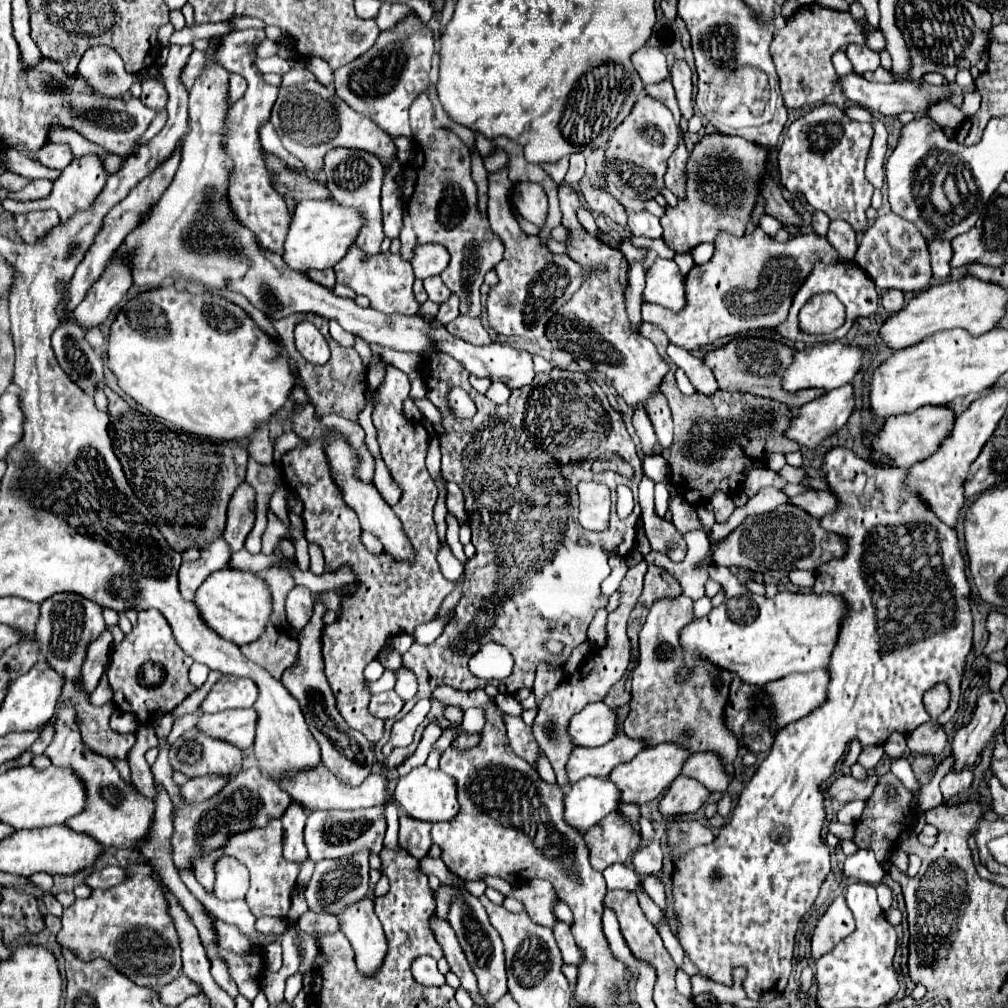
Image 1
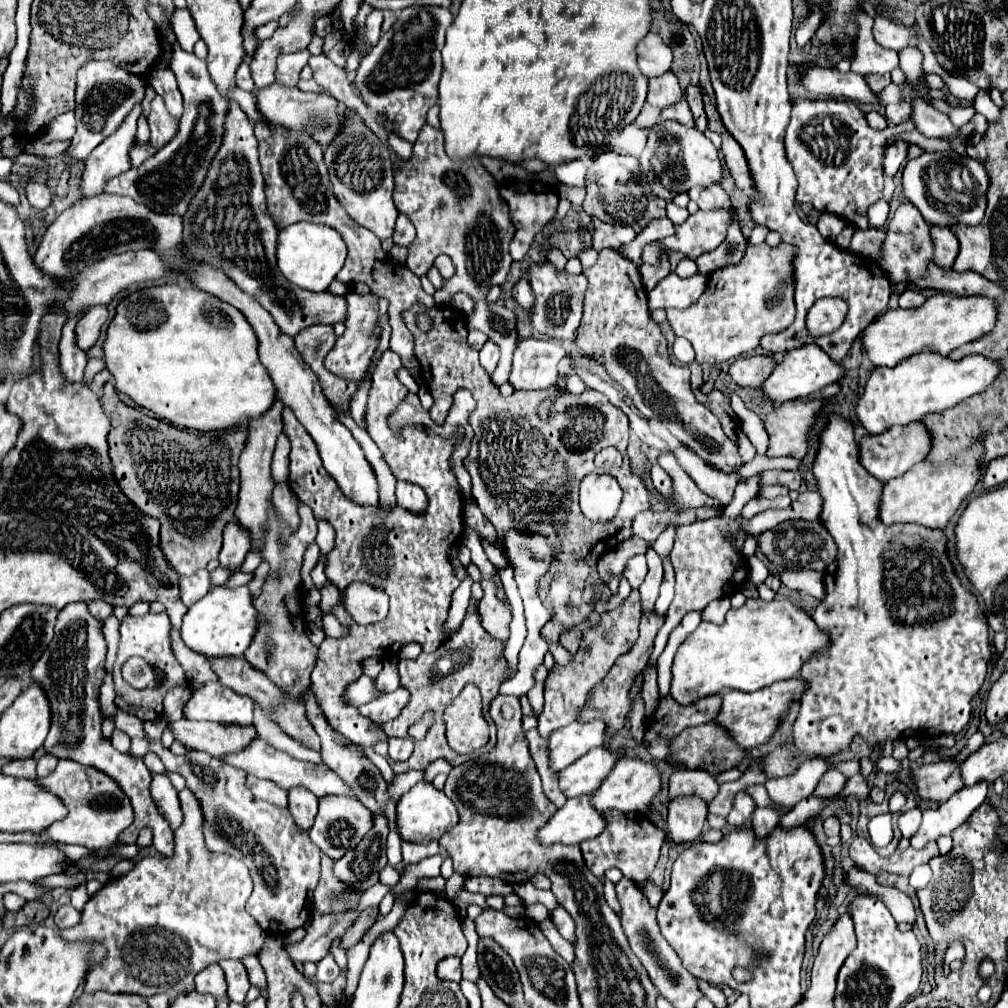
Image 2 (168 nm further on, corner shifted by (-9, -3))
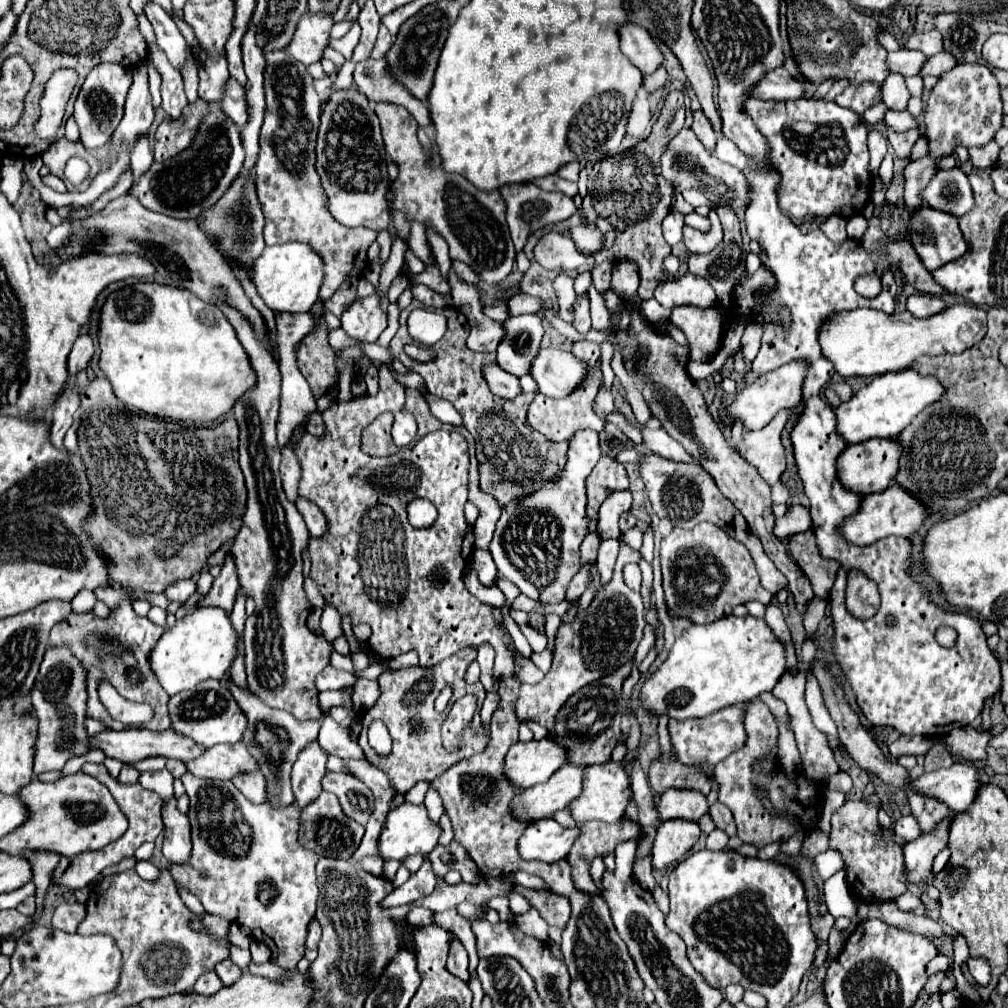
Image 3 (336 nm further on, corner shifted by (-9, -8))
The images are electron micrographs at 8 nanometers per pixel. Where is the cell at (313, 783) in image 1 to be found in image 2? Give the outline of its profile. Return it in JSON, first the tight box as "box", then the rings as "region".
{"box":[223,737,353,799],"region":[[[257,737],[247,749],[243,749],[241,753],[233,753],[233,755],[225,755],[223,757],[225,763],[233,765],[233,767],[239,767],[243,771],[247,771],[249,775],[255,775],[255,777],[261,777],[261,779],[269,779],[277,785],[281,785],[281,789],[293,789],[293,787],[305,787],[309,791],[315,793],[317,799],[321,797],[327,797],[327,795],[343,795],[343,797],[353,797],[353,791],[349,789],[349,785],[345,785],[327,765],[323,763],[309,763],[309,761],[299,761],[295,757],[291,757],[289,753],[285,751],[279,751],[275,749],[273,745],[269,745],[265,739]]]}

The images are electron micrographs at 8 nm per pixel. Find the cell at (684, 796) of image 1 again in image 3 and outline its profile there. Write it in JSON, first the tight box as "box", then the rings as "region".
{"box":[651,820,701,870],"region":[[[685,820],[665,822],[657,830],[657,838],[653,844],[653,856],[651,856],[653,868],[665,870],[673,862],[683,860],[685,854],[699,840],[699,834],[701,830],[697,822],[685,822]]]}

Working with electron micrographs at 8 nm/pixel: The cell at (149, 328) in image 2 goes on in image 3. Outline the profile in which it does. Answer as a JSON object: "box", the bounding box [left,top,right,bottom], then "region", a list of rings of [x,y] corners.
{"box":[97,282,255,422],"region":[[[137,282],[111,292],[101,308],[97,340],[101,348],[99,368],[109,378],[115,396],[123,404],[135,406],[153,416],[213,422],[227,414],[237,398],[255,384],[255,372],[249,368],[249,358],[229,320],[217,310],[217,306],[199,300],[185,288]]]}

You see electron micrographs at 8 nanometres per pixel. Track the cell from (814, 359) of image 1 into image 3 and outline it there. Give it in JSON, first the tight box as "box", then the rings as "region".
{"box":[727,362,805,430],"region":[[[789,362],[773,372],[767,372],[759,376],[753,384],[745,384],[741,390],[735,392],[733,402],[727,406],[727,414],[731,418],[731,424],[741,420],[741,424],[747,430],[761,430],[779,410],[795,408],[801,404],[801,384],[803,384],[803,372],[805,362]]]}

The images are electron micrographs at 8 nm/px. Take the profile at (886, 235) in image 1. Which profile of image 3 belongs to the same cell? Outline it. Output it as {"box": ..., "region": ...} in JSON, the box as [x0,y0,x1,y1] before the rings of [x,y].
{"box":[903,64,1003,212],"region":[[[957,64],[949,72],[943,72],[925,102],[923,126],[923,136],[929,142],[929,152],[919,160],[911,160],[903,170],[907,212],[913,212],[923,204],[921,190],[925,190],[925,184],[929,184],[933,174],[937,174],[937,162],[943,156],[953,156],[957,146],[985,146],[1003,126],[1003,102],[999,82],[993,72],[983,64]]]}

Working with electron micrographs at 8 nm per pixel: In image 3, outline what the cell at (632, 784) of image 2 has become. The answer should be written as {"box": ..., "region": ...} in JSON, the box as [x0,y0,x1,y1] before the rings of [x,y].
{"box":[571,747,640,822],"region":[[[640,747],[627,752],[627,758],[617,764],[617,762],[607,762],[599,766],[587,766],[583,774],[583,792],[573,800],[571,804],[571,816],[575,822],[587,822],[587,820],[601,820],[601,822],[617,822],[625,814],[625,806],[631,798],[629,792],[629,776],[625,772],[625,766],[638,756]]]}

